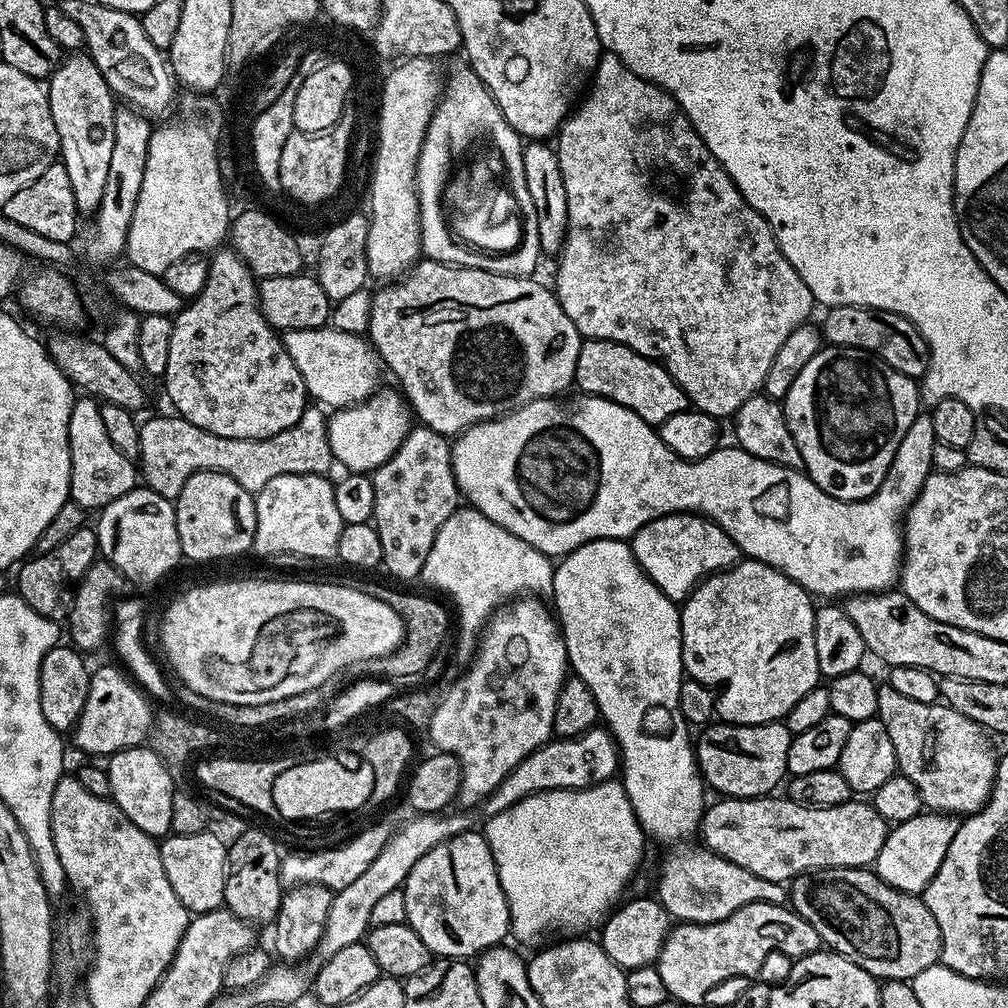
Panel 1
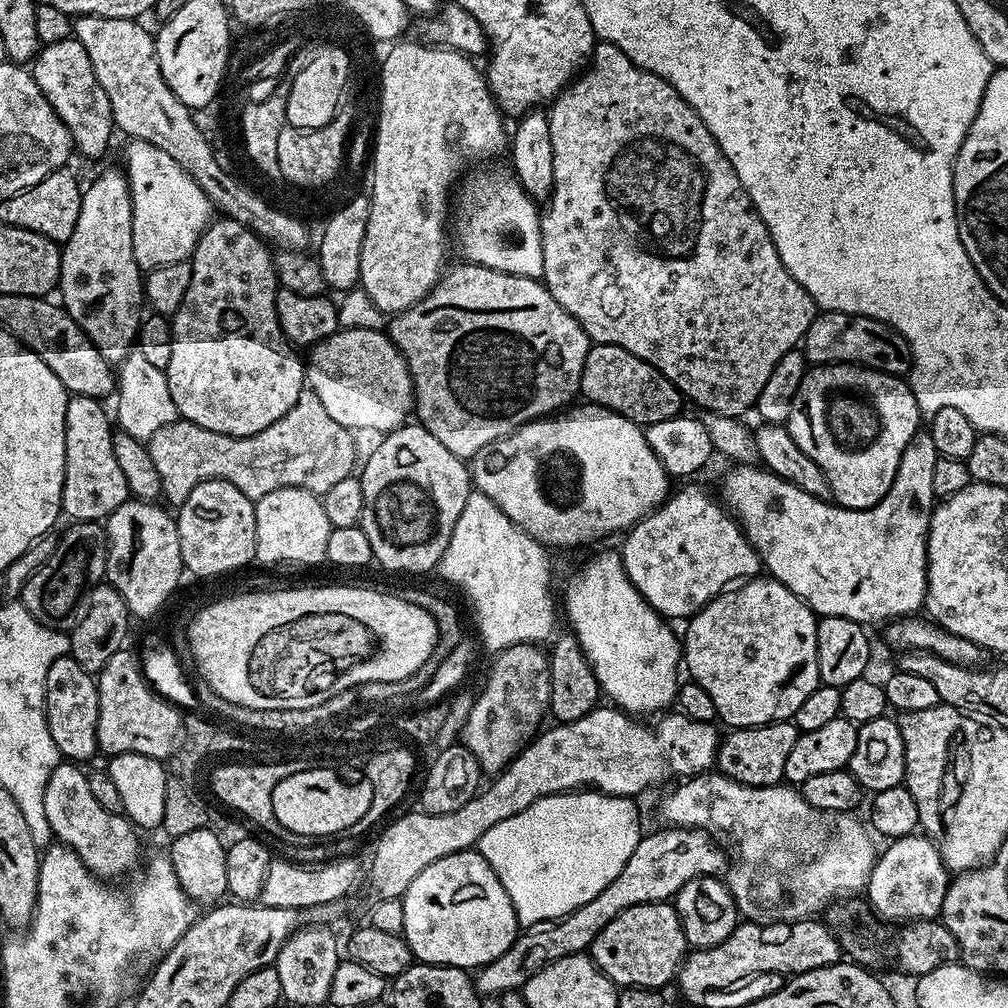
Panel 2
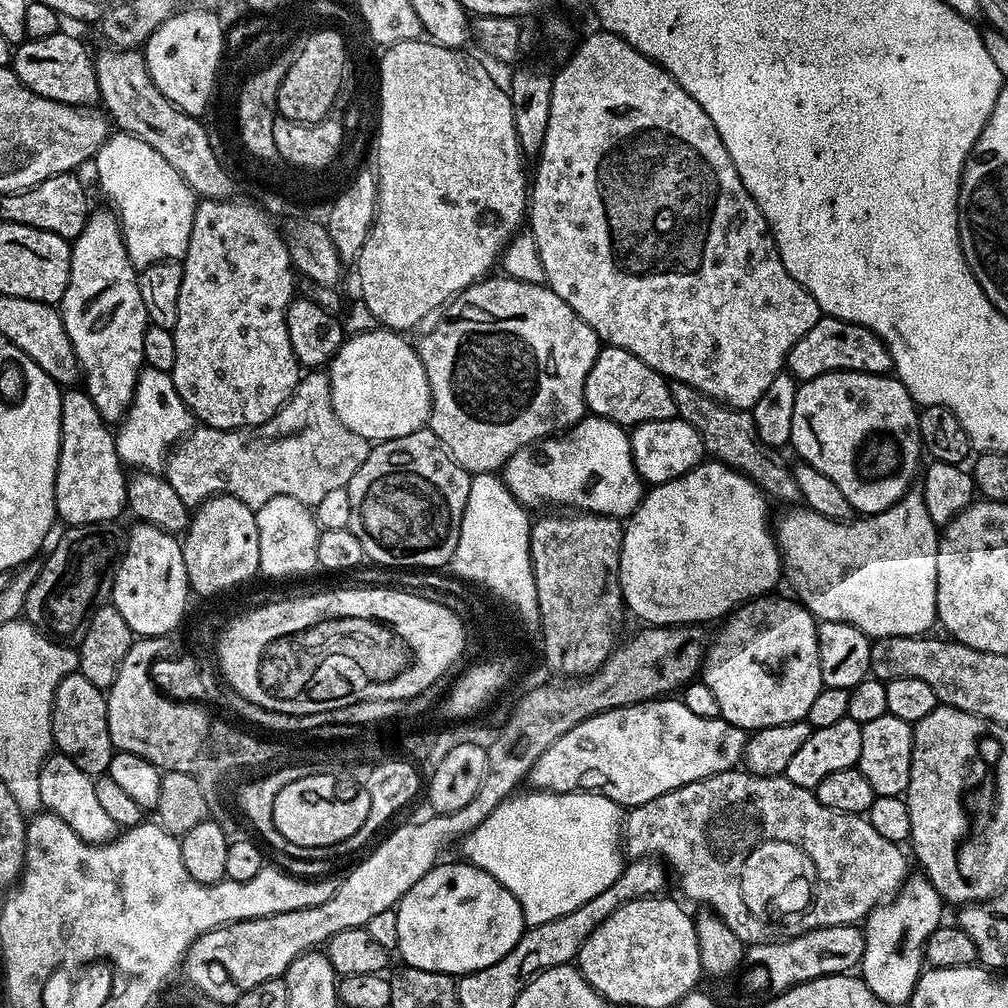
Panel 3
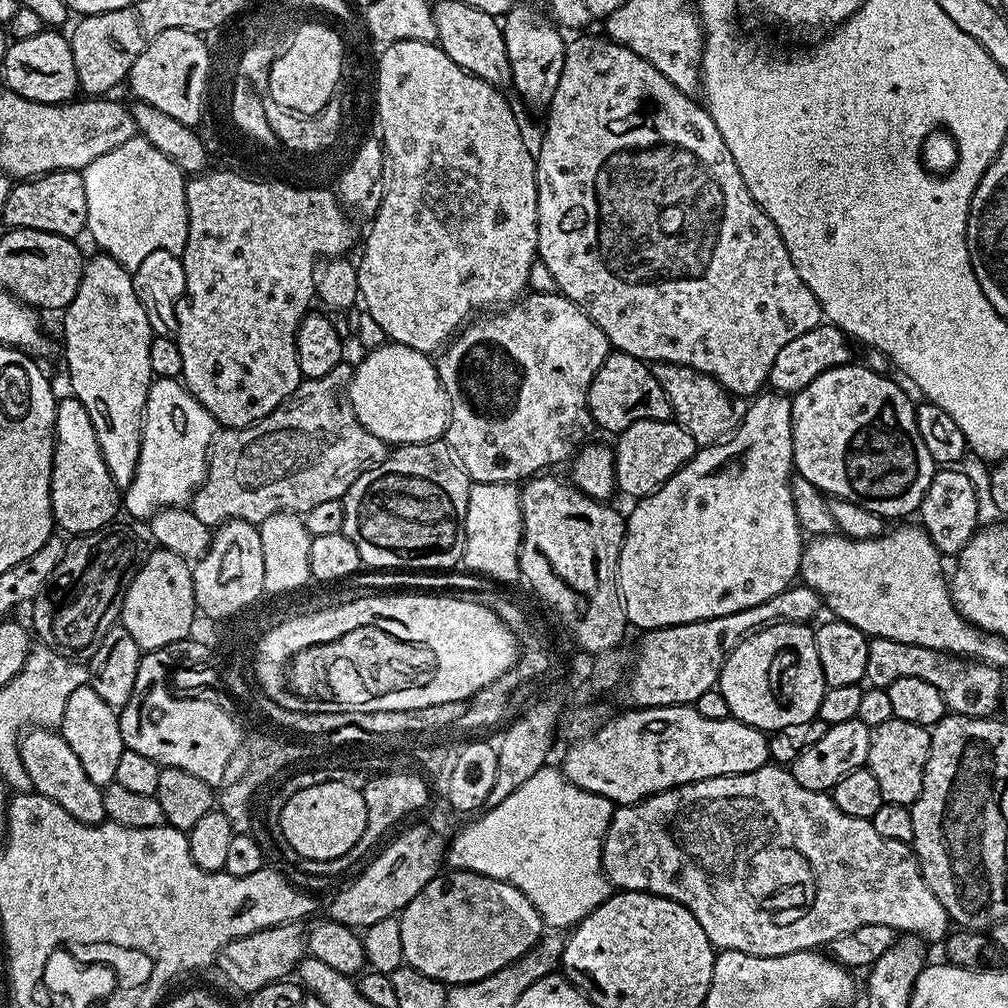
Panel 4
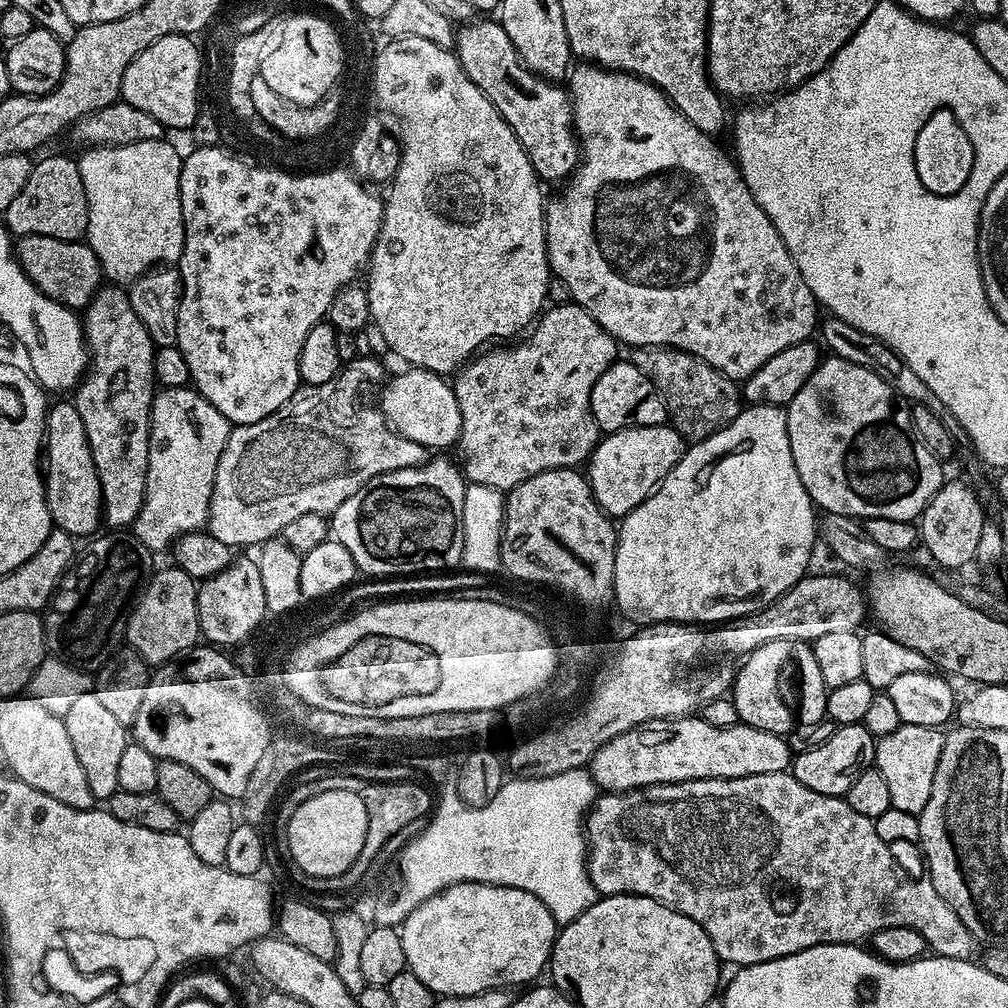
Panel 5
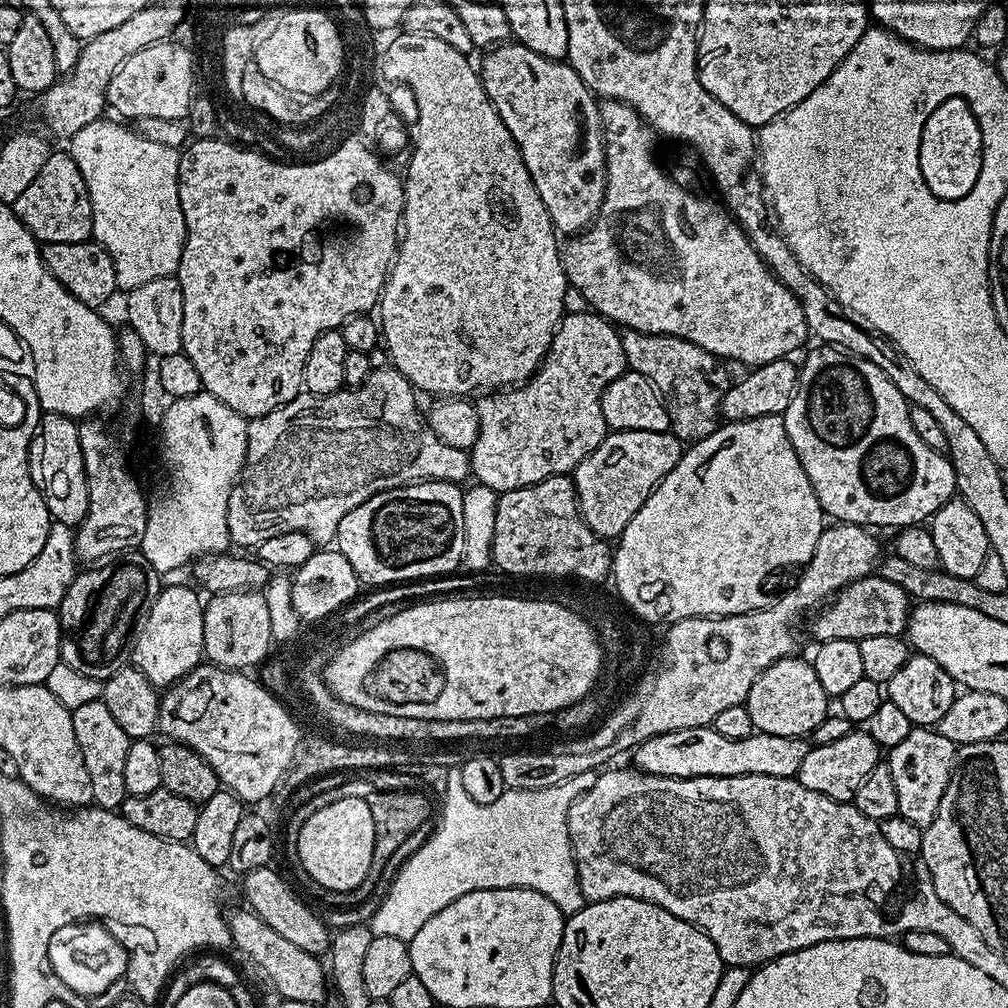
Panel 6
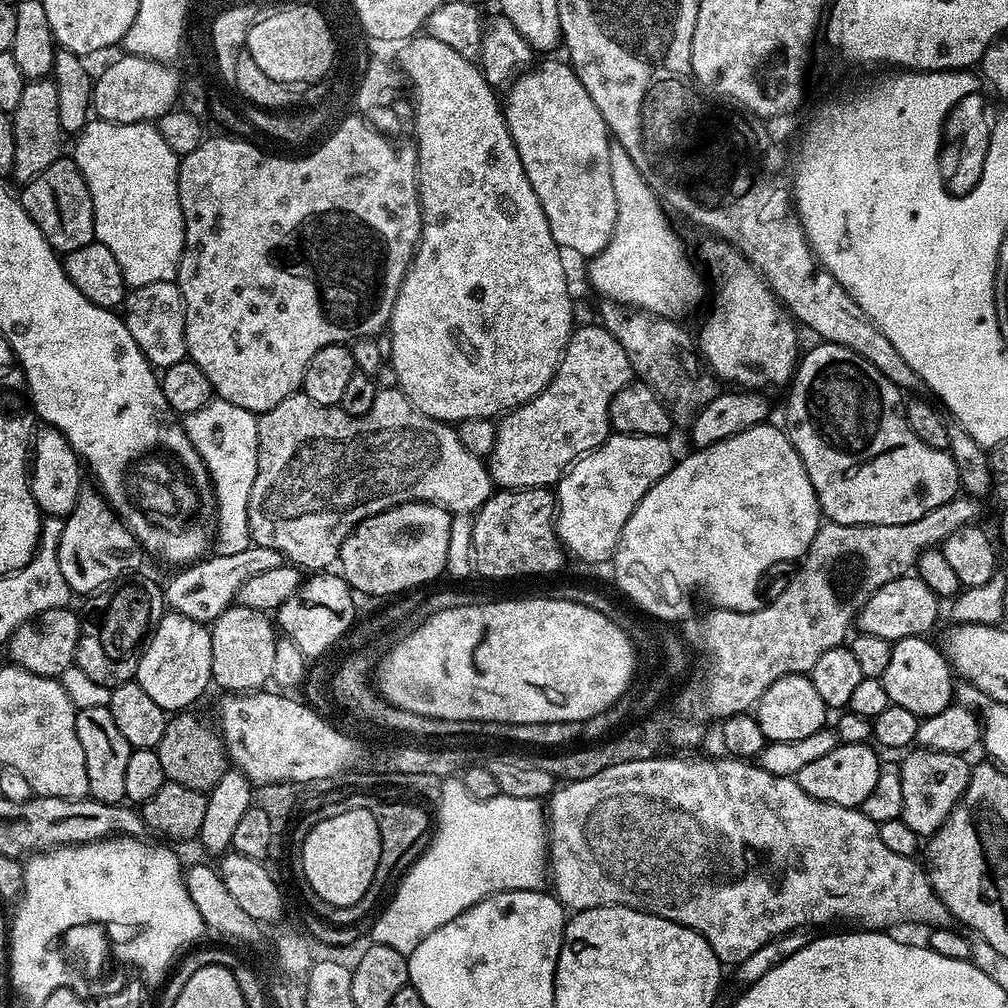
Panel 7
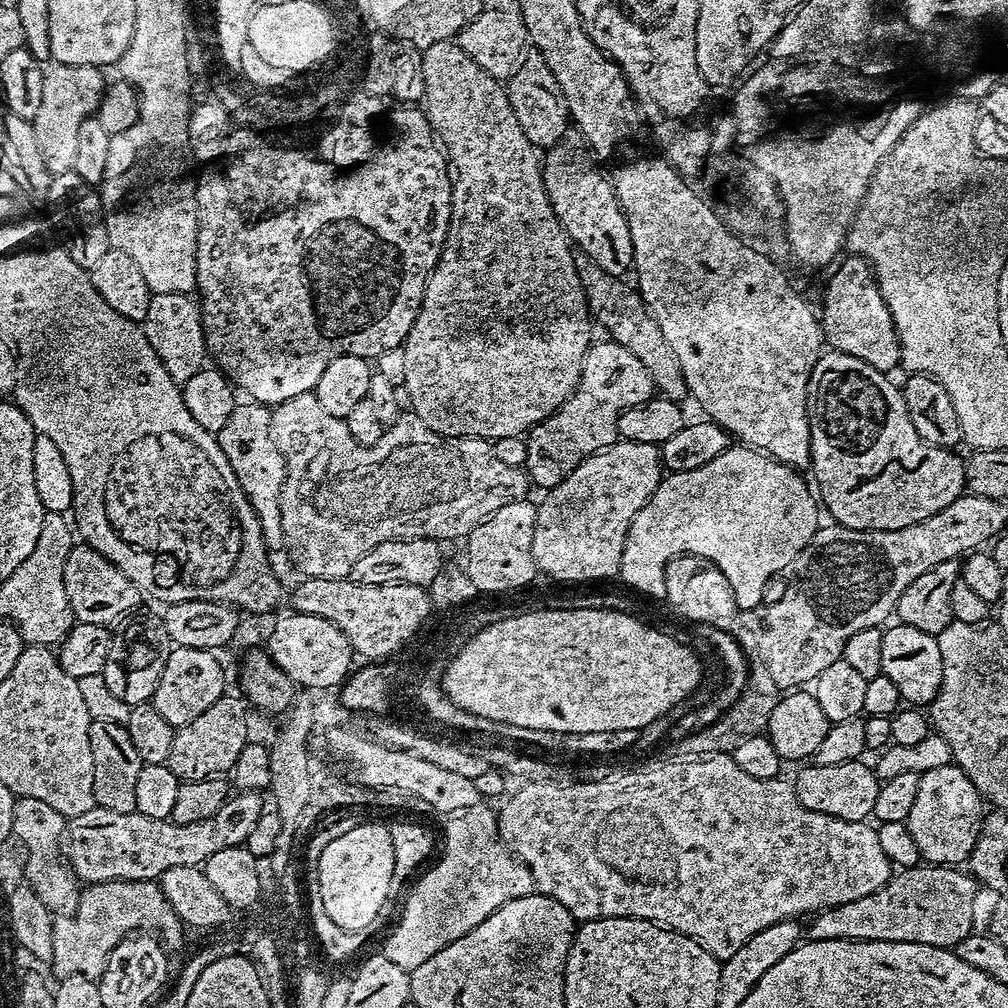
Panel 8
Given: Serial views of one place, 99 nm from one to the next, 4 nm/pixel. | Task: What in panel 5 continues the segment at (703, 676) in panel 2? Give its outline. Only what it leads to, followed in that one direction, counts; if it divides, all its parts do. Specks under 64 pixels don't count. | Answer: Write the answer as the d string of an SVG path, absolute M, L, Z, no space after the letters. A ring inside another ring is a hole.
M806 640L766 642L743 657L744 665L734 672L730 698L740 715L741 724L784 736L799 724L825 719L829 688L822 682L822 670L814 659L814 650Z

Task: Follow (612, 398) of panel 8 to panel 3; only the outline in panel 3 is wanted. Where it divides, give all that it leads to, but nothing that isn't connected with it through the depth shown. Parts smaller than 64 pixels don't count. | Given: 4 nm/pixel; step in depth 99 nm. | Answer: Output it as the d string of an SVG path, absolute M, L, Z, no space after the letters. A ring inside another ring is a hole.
M505 274L496 275L489 275L478 283L471 284L465 292L453 296L446 308L448 317L441 324L434 325L421 338L420 344L415 345L422 366L426 370L426 378L430 382L430 394L432 395L430 427L432 432L447 448L448 453L470 474L478 472L499 473L503 469L504 463L515 452L525 448L527 444L533 444L534 441L542 440L546 436L559 434L572 428L579 420L584 419L586 415L584 402L586 374L590 374L590 366L594 366L594 358L600 353L602 347L602 341L596 335L596 331L590 326L586 326L586 322L582 322L582 318L578 318L578 314L574 314L574 310L570 310L570 306L566 302L562 302L562 298L558 298L558 294L554 294L552 288L544 284L531 284L530 282L515 280L514 277Z

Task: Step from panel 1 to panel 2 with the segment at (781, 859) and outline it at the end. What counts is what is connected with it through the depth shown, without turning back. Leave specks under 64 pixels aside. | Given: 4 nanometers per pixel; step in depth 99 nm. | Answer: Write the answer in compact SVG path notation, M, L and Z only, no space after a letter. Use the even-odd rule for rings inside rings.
M668 826L663 830L665 832L652 832L649 836L648 833L641 835L638 846L634 846L634 854L630 854L626 866L622 866L622 874L618 874L618 878L614 878L614 882L610 882L610 886L606 886L606 890L602 890L602 894L590 898L590 902L586 902L586 906L578 906L578 910L561 916L559 920L543 920L537 924L527 925L517 935L510 950L506 950L506 954L502 954L502 958L498 958L479 969L475 973L474 983L481 997L499 998L505 992L523 989L528 977L544 965L554 962L558 958L587 953L591 949L594 938L598 938L598 934L602 934L602 930L606 930L606 926L610 922L614 922L614 918L618 918L618 914L622 914L622 910L630 910L630 906L638 906L639 904L662 904L671 901L677 890L686 882L693 880L694 877L715 876L725 871L724 852L712 841L713 837L704 829Z

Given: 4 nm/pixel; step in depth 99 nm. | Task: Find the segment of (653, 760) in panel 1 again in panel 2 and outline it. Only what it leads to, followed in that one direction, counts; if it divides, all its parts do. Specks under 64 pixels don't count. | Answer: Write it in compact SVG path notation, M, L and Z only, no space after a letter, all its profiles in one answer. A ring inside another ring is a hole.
M619 551L600 552L592 556L572 576L568 589L564 592L562 612L568 615L571 635L576 637L580 648L594 670L594 678L600 683L601 693L608 696L613 705L621 712L637 718L648 718L651 712L663 713L673 707L678 696L676 671L682 668L682 644L672 633L673 625L665 617L648 605L646 598L630 582L624 569L624 562Z

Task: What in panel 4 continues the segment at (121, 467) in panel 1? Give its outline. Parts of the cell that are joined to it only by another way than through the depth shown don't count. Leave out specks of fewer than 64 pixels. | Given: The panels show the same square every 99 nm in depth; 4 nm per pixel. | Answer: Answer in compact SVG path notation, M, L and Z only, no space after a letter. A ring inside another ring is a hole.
M71 394L65 396L65 400L63 397L56 401L56 434L52 446L52 519L55 527L67 534L96 532L115 521L112 519L116 516L116 508L118 512L118 489L110 478L110 470L106 470L106 462L98 446L98 434L94 434L94 422L90 422L86 406L82 406L82 402L78 402Z

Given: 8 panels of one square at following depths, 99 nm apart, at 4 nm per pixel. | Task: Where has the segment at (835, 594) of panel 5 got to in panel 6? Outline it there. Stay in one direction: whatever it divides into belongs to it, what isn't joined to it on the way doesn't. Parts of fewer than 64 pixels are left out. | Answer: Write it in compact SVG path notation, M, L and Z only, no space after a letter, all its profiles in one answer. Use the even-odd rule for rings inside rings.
M878 574L863 576L861 580L841 588L811 617L812 636L816 642L860 641L862 638L875 638L877 634L900 636L907 629L909 611L910 597L902 586L894 586L894 582L886 582L886 578Z

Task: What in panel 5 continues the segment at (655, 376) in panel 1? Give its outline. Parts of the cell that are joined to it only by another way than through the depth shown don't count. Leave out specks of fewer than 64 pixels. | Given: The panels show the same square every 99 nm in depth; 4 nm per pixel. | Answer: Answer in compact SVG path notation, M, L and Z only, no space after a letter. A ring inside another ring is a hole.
M620 358L609 364L602 378L594 382L594 390L590 390L590 410L604 434L636 426L658 426L668 420L668 407L660 397L660 391L628 358Z

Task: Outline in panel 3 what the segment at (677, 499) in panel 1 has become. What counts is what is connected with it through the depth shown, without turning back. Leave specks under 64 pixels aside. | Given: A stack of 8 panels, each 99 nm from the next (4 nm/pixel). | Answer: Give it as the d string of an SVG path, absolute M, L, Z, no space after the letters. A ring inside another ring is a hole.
M591 414L585 415L572 428L536 440L515 452L504 463L502 475L510 494L514 494L516 501L529 510L540 508L543 504L569 504L572 507L569 509L572 510L594 512L598 516L627 518L639 506L646 491L646 485L634 466L629 433L621 425ZM909 490L900 501L890 506L885 512L873 512L863 518L851 520L831 520L822 518L814 510L806 506L792 506L780 516L780 521L775 521L774 535L776 545L780 548L780 563L782 565L782 576L793 588L795 599L799 600L817 621L829 620L830 622L846 622L858 630L862 630L870 638L878 636L922 636L933 631L937 623L936 599L938 598L938 550L940 549L940 532L938 526L930 518L930 510L926 510L924 493L920 490Z

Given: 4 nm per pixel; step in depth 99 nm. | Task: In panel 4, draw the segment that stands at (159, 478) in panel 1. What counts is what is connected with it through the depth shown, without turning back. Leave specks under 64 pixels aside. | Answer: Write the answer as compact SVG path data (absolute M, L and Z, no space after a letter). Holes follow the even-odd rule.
M339 371L326 374L322 378L314 378L313 380L301 379L300 384L296 387L296 391L291 397L284 401L280 407L276 408L266 418L262 418L258 423L251 424L248 428L225 428L221 427L214 439L208 453L208 472L204 475L204 481L201 482L200 488L190 501L190 507L194 518L199 518L201 522L206 522L209 526L219 526L225 524L227 520L245 520L251 524L259 526L266 518L270 518L279 512L295 512L303 514L309 512L314 506L318 506L318 502L330 502L331 500L340 500L350 490L350 486L358 477L360 477L367 468L378 466L383 460L388 459L390 451L389 445L383 440L374 438L374 434L370 434L370 430L366 430L358 422L358 418L354 414L354 410L348 404L348 393L346 391L345 377L340 377Z

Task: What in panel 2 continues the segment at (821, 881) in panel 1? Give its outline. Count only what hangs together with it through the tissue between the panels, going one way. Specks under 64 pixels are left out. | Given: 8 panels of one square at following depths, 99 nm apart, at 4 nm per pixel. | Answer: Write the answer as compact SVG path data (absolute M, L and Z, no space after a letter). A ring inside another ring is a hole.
M852 898L847 902L836 902L827 909L826 923L832 929L836 936L836 941L840 943L841 949L848 952L853 961L861 966L873 966L879 960L896 959L896 964L904 972L909 972L913 978L919 978L938 970L938 966L946 966L953 963L960 955L960 947L954 938L954 934L939 919L934 920L913 920L907 926L900 926L896 933L893 934L887 923L881 922L876 913L872 911L867 899Z

